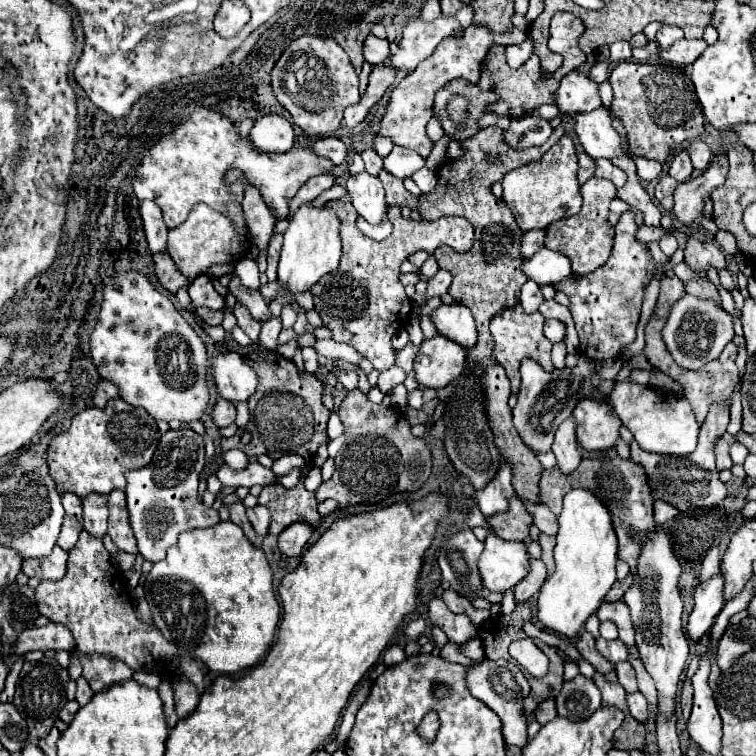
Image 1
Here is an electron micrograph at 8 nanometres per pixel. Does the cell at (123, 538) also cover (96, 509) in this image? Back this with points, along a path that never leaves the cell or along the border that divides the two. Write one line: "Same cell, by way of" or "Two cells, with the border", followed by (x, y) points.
Two cells, with the border (107, 497), (106, 506), (108, 506), (109, 508), (109, 516), (107, 519), (107, 534)

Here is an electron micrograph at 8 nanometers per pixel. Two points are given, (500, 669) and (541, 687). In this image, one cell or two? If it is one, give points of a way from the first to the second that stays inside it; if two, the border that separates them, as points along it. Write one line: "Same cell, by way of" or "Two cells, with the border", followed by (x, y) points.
Two cells, with the border (523, 670), (523, 674), (531, 686), (531, 694), (528, 697), (525, 697), (523, 703), (523, 711), (525, 711), (525, 713), (528, 715)

